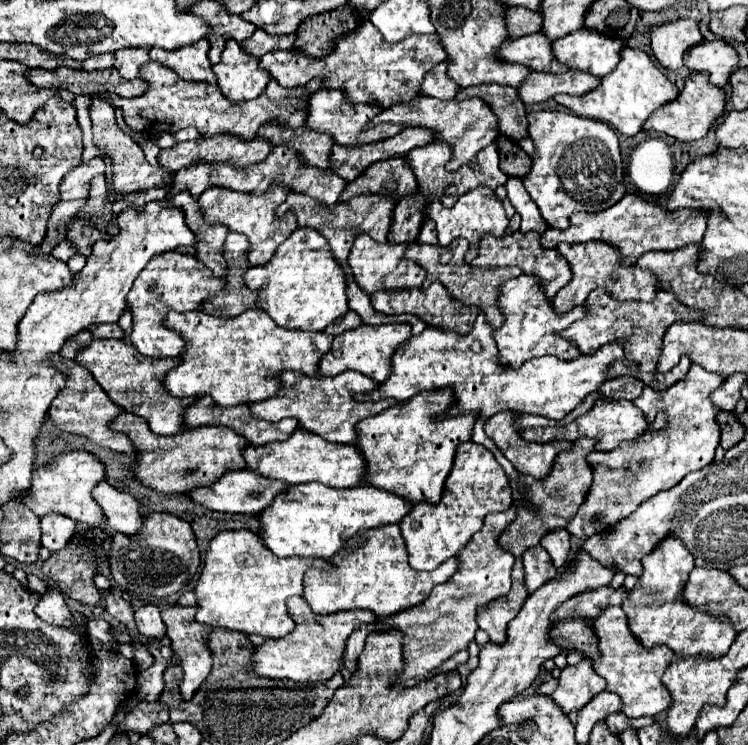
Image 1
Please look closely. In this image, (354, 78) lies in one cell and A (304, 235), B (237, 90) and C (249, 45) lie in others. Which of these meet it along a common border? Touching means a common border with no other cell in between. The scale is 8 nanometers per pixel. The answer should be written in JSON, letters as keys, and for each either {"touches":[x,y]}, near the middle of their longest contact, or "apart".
{"A":"apart","B":{"touches":[264,69]},"C":{"touches":[275,50]}}

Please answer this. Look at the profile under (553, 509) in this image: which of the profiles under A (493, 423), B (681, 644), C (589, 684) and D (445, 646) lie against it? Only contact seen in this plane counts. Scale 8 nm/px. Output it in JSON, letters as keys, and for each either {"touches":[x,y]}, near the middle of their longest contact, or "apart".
{"A":{"touches":[551,466]},"B":"apart","C":"apart","D":{"touches":[512,521]}}

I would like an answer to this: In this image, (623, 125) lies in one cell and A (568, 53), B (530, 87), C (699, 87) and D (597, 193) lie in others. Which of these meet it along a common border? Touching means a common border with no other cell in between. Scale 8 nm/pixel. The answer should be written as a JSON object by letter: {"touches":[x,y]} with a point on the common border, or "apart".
{"A":{"touches":[616,65]},"B":{"touches":[577,95]},"C":{"touches":[659,107]},"D":{"touches":[596,119]}}

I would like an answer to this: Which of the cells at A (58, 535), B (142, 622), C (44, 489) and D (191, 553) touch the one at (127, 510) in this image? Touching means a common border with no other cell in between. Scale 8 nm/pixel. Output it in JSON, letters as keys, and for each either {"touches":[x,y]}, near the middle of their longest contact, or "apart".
{"A":"apart","B":"apart","C":{"touches":[97,502]},"D":{"touches":[134,533]}}

